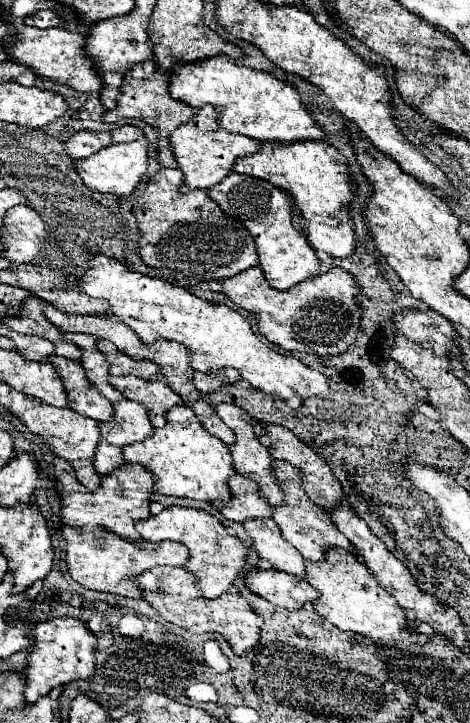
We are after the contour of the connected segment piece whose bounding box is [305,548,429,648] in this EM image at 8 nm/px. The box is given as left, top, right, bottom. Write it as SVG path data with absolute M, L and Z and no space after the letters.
M327 548L325 554L327 556L323 562L305 560L305 580L319 592L319 598L311 602L313 610L319 616L341 630L367 636L375 642L395 644L399 648L429 642L427 634L405 630L405 610L399 608L399 604L395 604L395 598L377 584L375 576L367 572L367 568L355 558L353 552L343 548Z

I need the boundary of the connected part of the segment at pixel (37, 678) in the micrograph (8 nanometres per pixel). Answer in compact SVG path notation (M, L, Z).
M55 618L47 622L37 622L31 630L35 646L27 656L25 670L25 692L23 704L31 706L41 696L49 694L57 686L67 686L73 680L91 680L95 674L95 634L91 634L85 622L73 618Z

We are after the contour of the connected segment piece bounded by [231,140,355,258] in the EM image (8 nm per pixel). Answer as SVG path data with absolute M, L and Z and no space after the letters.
M301 140L295 144L261 142L261 148L255 154L237 158L231 170L267 180L275 188L289 192L305 222L305 238L311 248L337 258L345 258L355 252L355 232L347 212L355 184L351 184L345 156L337 148L323 140Z

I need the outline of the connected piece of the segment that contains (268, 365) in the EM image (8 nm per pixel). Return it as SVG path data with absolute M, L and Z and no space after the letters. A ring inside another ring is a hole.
M95 254L91 260L89 260L89 266L85 268L85 274L77 274L77 286L81 292L93 296L93 298L103 298L109 302L109 312L113 316L117 316L123 324L127 324L143 344L151 344L159 338L163 340L175 340L183 346L187 346L193 356L191 356L191 368L193 370L199 370L199 372L205 372L205 374L213 374L217 372L217 368L225 368L225 366L231 366L235 370L239 370L241 378L247 380L253 388L261 390L261 392L267 392L271 396L277 396L277 398L283 398L283 400L291 400L293 396L299 398L299 400L307 400L307 398L313 398L313 396L319 396L319 394L325 394L329 390L329 380L307 368L303 362L299 362L297 358L293 356L283 356L279 352L275 352L273 348L269 348L267 342L263 342L249 326L249 322L235 310L227 308L227 306L217 306L217 304L209 304L207 300L201 300L197 296L193 296L191 292L187 292L185 288L179 288L179 286L173 286L161 278L151 278L151 276L145 276L141 272L135 272L135 270L129 270L125 264L121 264L119 260L115 258L109 258L105 254Z

